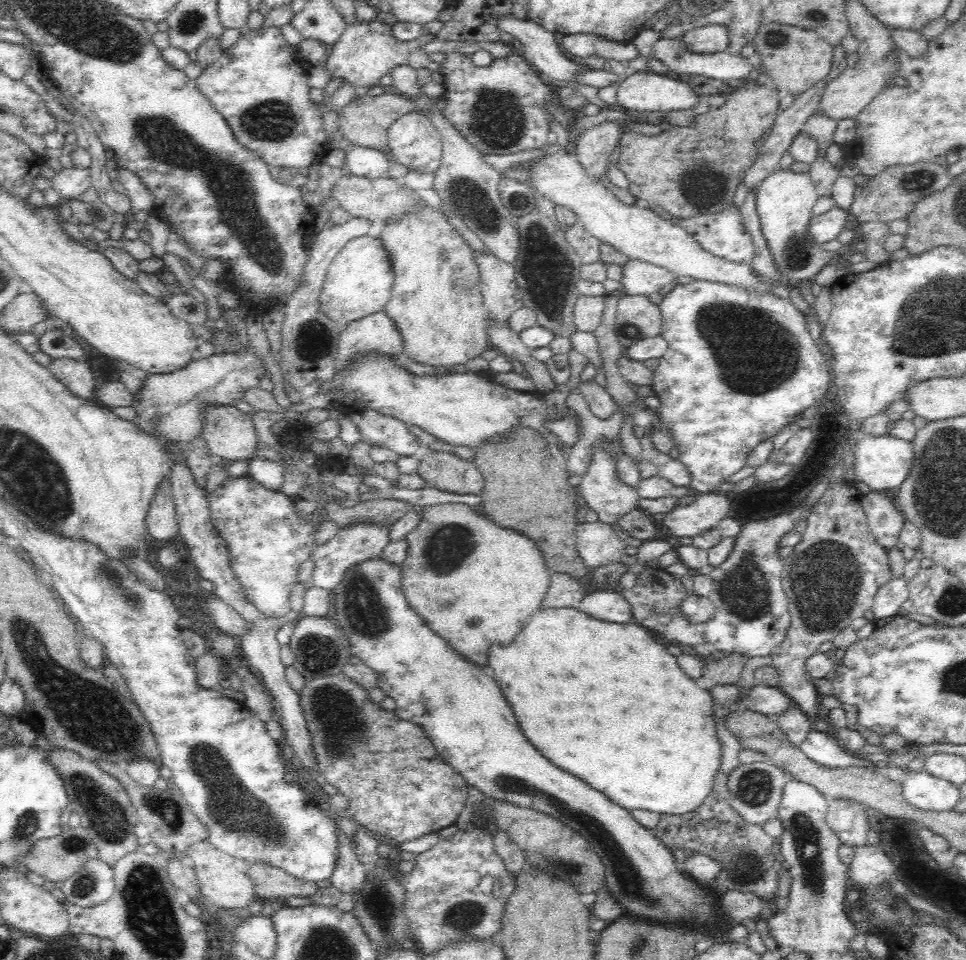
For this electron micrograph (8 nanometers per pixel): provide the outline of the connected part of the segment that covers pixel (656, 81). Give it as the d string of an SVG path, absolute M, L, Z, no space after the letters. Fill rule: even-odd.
M630 71L627 78L622 81L617 89L617 104L626 111L636 112L674 112L674 110L690 110L698 104L698 96L690 84L679 81L664 74L650 73L649 71Z

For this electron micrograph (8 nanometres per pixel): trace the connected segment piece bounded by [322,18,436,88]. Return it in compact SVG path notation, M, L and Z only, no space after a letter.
M376 18L370 23L356 22L352 26L346 26L342 36L330 48L322 65L330 79L340 80L340 85L351 84L354 88L372 88L379 86L380 78L391 73L396 66L429 68L432 62L423 51L423 45L436 40L436 35L428 34L410 42L400 42L394 38L390 25L382 23L380 18Z

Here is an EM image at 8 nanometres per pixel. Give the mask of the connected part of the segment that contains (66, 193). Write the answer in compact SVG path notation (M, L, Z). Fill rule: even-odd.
M63 168L51 178L51 187L61 197L61 201L77 199L91 186L91 174L88 168Z

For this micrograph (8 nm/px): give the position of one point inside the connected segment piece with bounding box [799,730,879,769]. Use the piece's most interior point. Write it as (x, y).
(822, 747)

